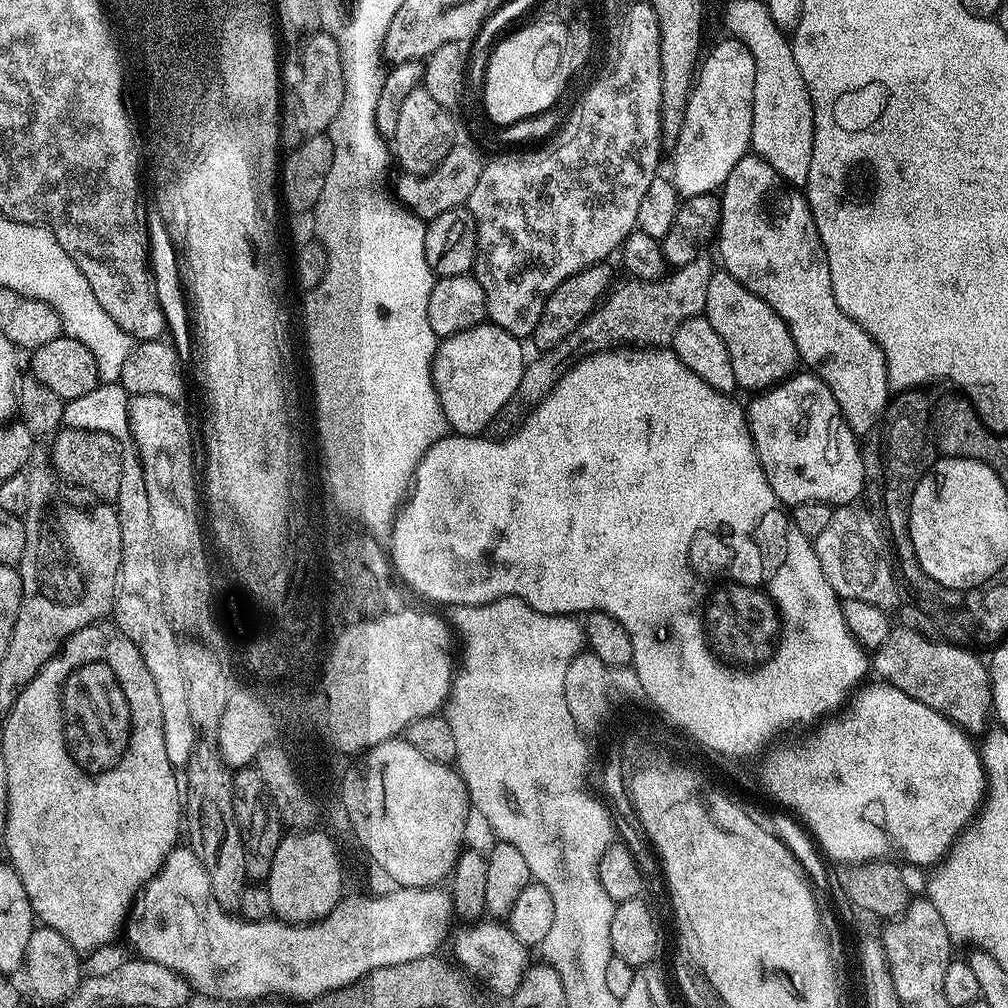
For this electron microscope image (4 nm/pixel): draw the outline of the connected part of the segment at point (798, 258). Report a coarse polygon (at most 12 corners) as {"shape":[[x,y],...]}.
{"shape":[[744,156],[723,271],[790,330],[857,438],[890,403],[882,350],[834,302],[808,197]]}

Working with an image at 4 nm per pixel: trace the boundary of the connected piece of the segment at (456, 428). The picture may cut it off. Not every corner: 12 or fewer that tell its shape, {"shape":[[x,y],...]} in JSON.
{"shape":[[491,322],[443,337],[432,385],[449,429],[481,435],[526,363]]}

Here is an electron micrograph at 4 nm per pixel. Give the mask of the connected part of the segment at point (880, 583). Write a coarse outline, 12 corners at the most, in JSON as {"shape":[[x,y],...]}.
{"shape":[[840,506],[814,538],[837,596],[892,610],[890,544],[867,507]]}

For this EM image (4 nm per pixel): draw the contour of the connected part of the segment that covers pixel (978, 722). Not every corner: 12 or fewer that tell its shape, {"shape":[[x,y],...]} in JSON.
{"shape":[[893,627],[879,679],[967,733],[992,712],[989,669],[967,647]]}

